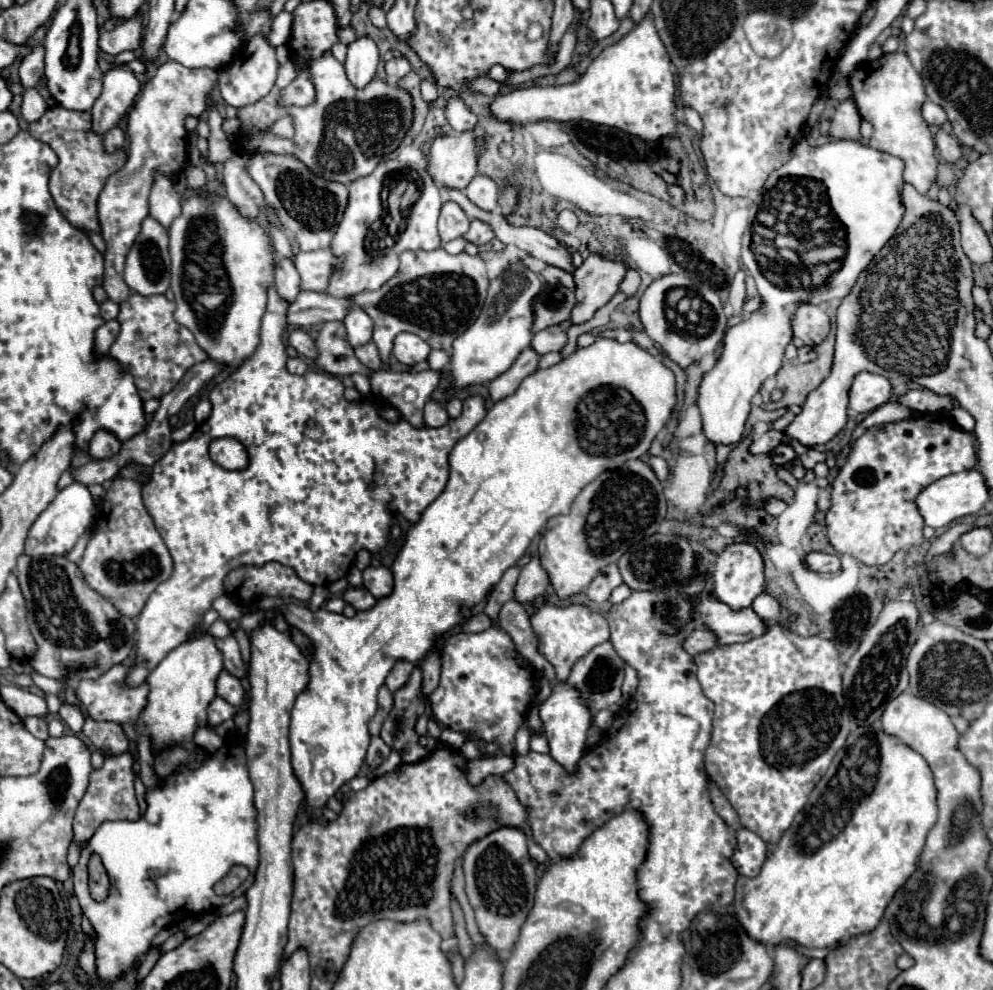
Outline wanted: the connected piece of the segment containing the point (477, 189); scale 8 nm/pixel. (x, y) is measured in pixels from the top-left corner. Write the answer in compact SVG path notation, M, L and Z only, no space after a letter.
M477 174L469 186L465 188L467 198L481 210L497 210L497 194L499 194L499 186L483 174Z

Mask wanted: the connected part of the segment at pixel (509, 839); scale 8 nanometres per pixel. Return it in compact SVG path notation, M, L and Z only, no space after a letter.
M503 826L473 842L463 856L465 892L475 910L479 932L491 940L495 950L511 950L519 938L519 928L533 908L535 864L527 852L527 836L521 828Z

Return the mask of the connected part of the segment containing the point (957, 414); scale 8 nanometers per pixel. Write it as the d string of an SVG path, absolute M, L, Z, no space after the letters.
M955 406L953 410L951 410L951 414L953 414L953 418L955 418L955 422L963 428L963 430L967 430L967 432L973 432L973 428L975 428L975 418L965 410L965 408L961 408L961 406Z

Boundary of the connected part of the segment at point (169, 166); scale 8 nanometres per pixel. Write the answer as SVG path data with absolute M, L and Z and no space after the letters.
M167 60L165 64L161 64L157 68L157 74L145 84L143 92L139 94L139 98L135 100L133 110L127 116L127 138L129 138L129 158L125 162L125 166L115 172L107 182L105 188L99 194L99 202L97 202L97 210L99 210L99 224L101 224L101 236L107 244L107 252L105 252L105 274L103 274L103 288L109 294L109 298L115 304L121 304L123 300L127 300L131 296L131 290L127 288L125 280L123 280L123 266L125 266L125 258L127 252L131 248L131 244L135 242L135 236L139 234L141 222L143 218L149 214L149 190L151 190L151 180L155 172L163 172L165 176L175 176L179 174L185 164L187 164L187 128L185 128L185 118L191 114L201 114L207 108L209 102L209 94L215 86L219 78L219 72L213 68L185 68L179 62Z

